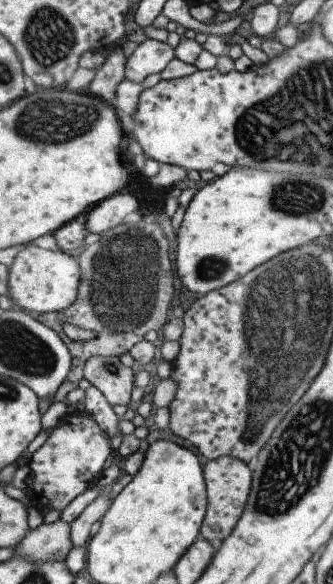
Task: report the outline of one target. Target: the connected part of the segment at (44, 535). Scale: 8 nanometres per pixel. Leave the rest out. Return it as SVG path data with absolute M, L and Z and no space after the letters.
M57 520L30 530L28 536L16 547L16 556L25 556L36 562L65 560L73 548L72 524Z

